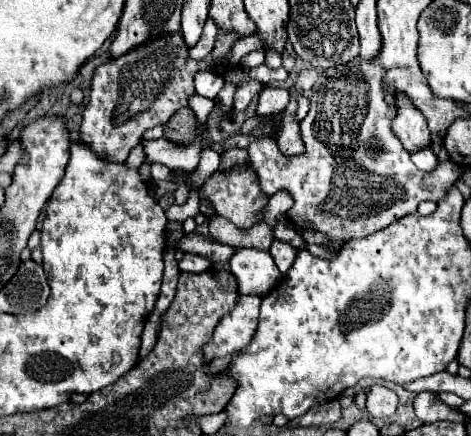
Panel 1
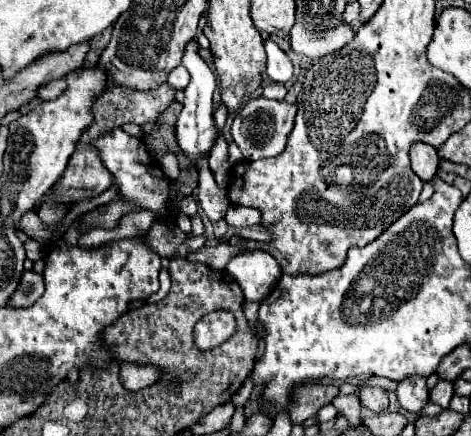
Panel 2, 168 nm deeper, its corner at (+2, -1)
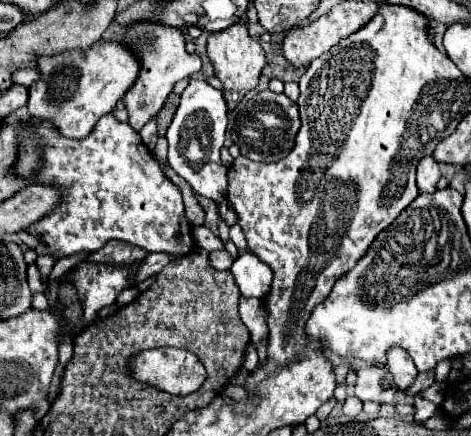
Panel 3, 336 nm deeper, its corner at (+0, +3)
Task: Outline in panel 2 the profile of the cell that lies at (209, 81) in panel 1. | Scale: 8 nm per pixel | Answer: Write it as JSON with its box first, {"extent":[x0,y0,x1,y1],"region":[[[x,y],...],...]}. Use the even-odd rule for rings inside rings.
{"extent":[176,41,218,167],"region":[[[190,41],[186,47],[186,53],[184,53],[184,67],[190,71],[192,79],[190,79],[188,87],[184,89],[186,99],[182,103],[182,111],[180,111],[178,121],[176,121],[176,143],[194,167],[198,165],[198,159],[210,155],[210,149],[214,147],[214,143],[218,139],[218,127],[214,123],[214,105],[212,105],[212,93],[216,89],[216,77],[210,71],[210,67],[202,61],[202,57],[196,53],[196,49],[198,49],[198,43]]]}

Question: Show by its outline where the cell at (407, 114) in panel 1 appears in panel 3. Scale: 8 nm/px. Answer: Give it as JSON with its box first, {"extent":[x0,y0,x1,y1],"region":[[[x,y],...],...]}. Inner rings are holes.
{"extent":[418,157,440,193],"region":[[[424,157],[418,163],[418,189],[422,193],[434,193],[436,191],[436,183],[440,179],[440,169],[434,157]]]}

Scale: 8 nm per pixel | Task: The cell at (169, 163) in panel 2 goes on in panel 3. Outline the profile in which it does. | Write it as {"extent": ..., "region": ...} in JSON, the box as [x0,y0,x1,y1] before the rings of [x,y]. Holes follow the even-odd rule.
{"extent":[154,137,168,167],"region":[[[158,137],[154,153],[158,157],[158,163],[162,163],[164,167],[168,167],[168,141],[166,141],[166,137]]]}

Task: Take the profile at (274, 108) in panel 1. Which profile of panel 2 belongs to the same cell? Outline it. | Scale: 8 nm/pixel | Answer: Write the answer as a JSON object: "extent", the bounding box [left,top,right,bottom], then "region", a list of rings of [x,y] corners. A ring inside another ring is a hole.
{"extent":[262,83,286,99],"region":[[[270,83],[270,85],[264,85],[264,89],[262,89],[264,93],[264,97],[268,97],[268,99],[284,99],[284,95],[286,95],[286,87],[284,85],[280,85],[280,83]]]}

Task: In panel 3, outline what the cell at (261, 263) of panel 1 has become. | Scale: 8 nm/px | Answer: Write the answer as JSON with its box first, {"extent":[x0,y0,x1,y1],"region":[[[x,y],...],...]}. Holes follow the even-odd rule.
{"extent":[230,251,272,299],"region":[[[248,251],[240,253],[230,271],[244,297],[264,299],[268,295],[272,287],[272,269],[256,255],[250,255]]]}

